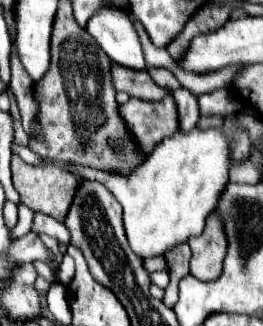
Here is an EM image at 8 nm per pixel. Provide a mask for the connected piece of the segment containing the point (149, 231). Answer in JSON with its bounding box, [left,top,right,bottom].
[69,126,231,258]

